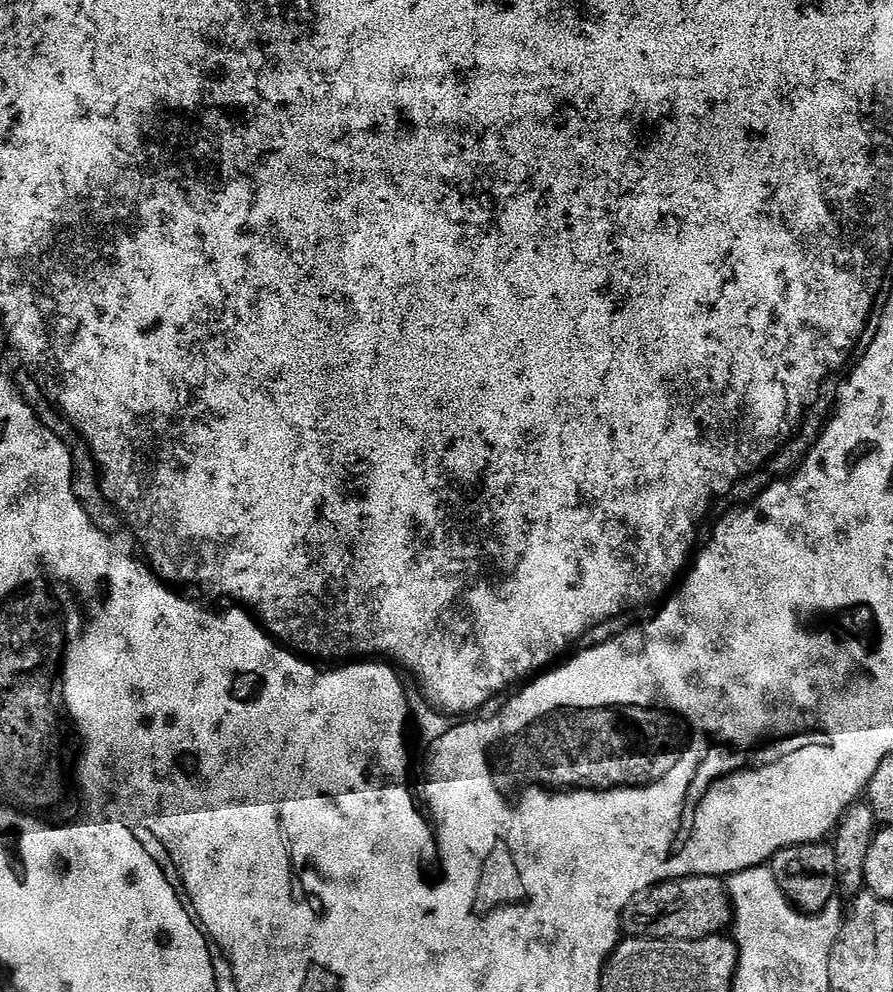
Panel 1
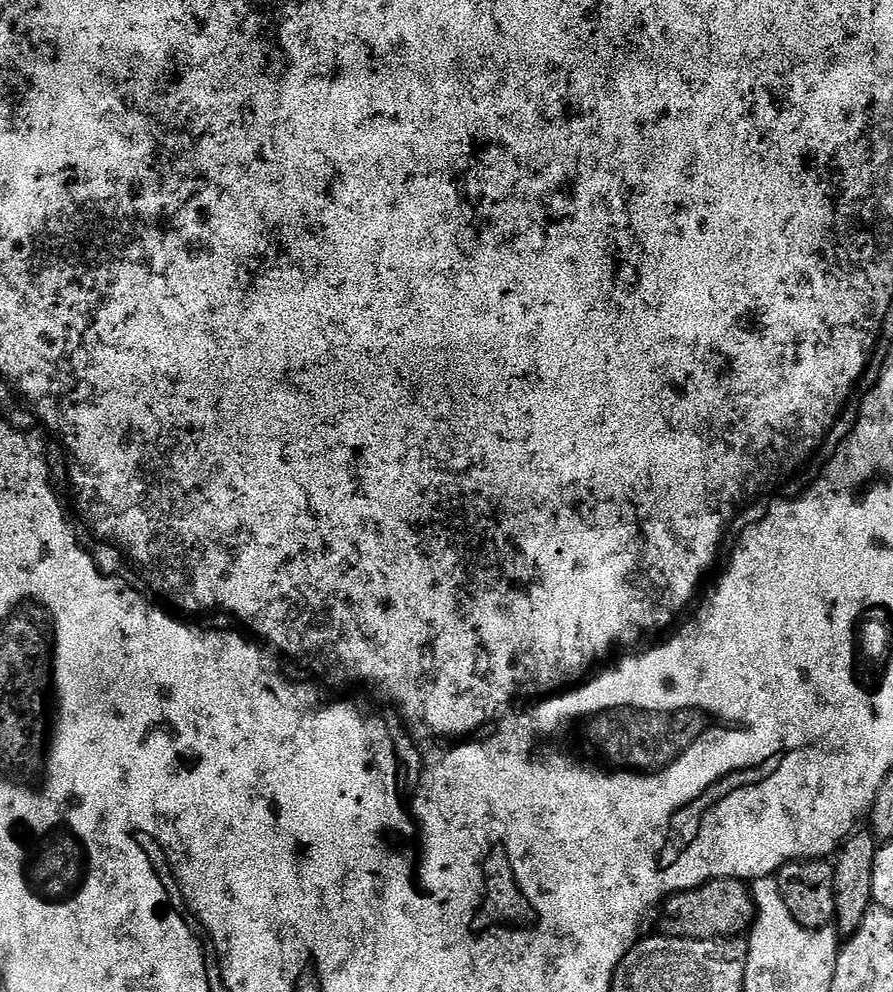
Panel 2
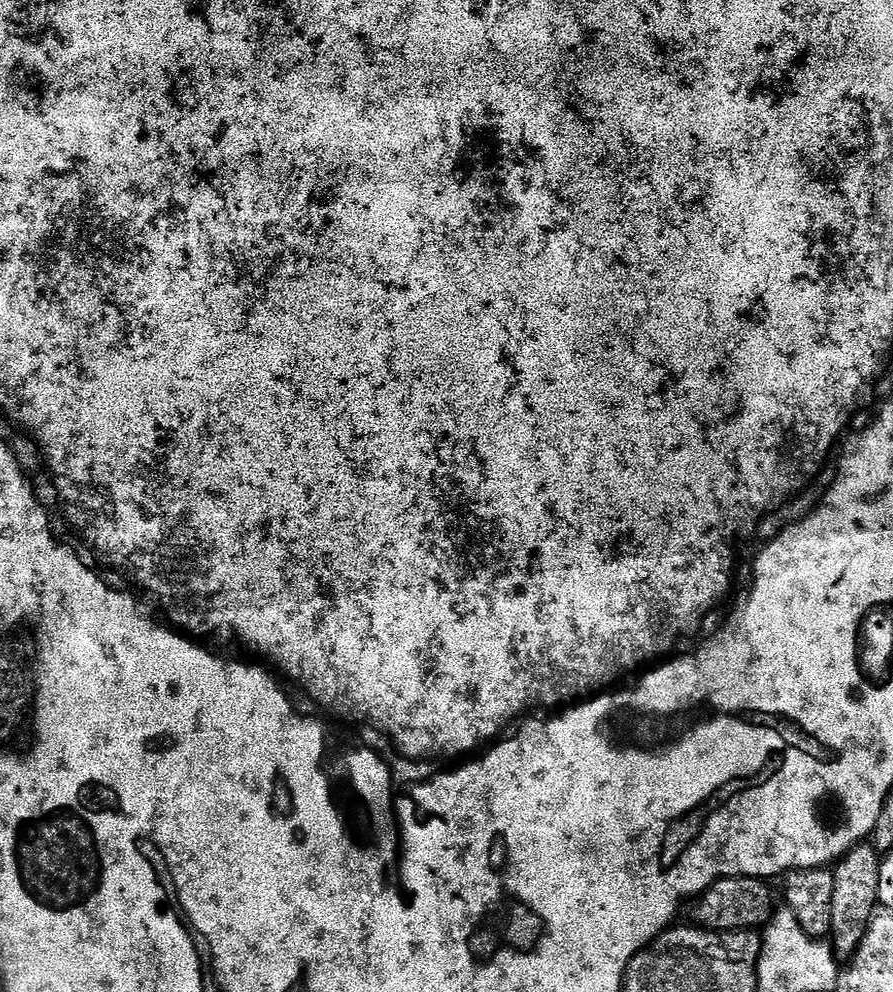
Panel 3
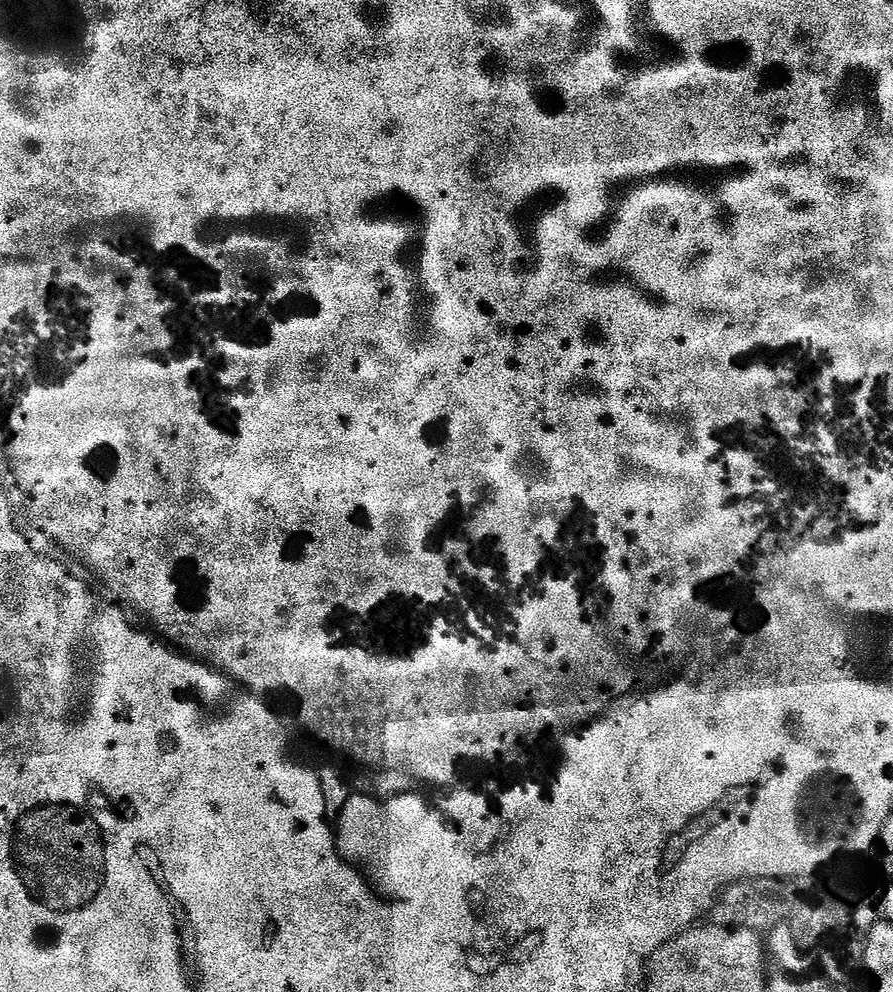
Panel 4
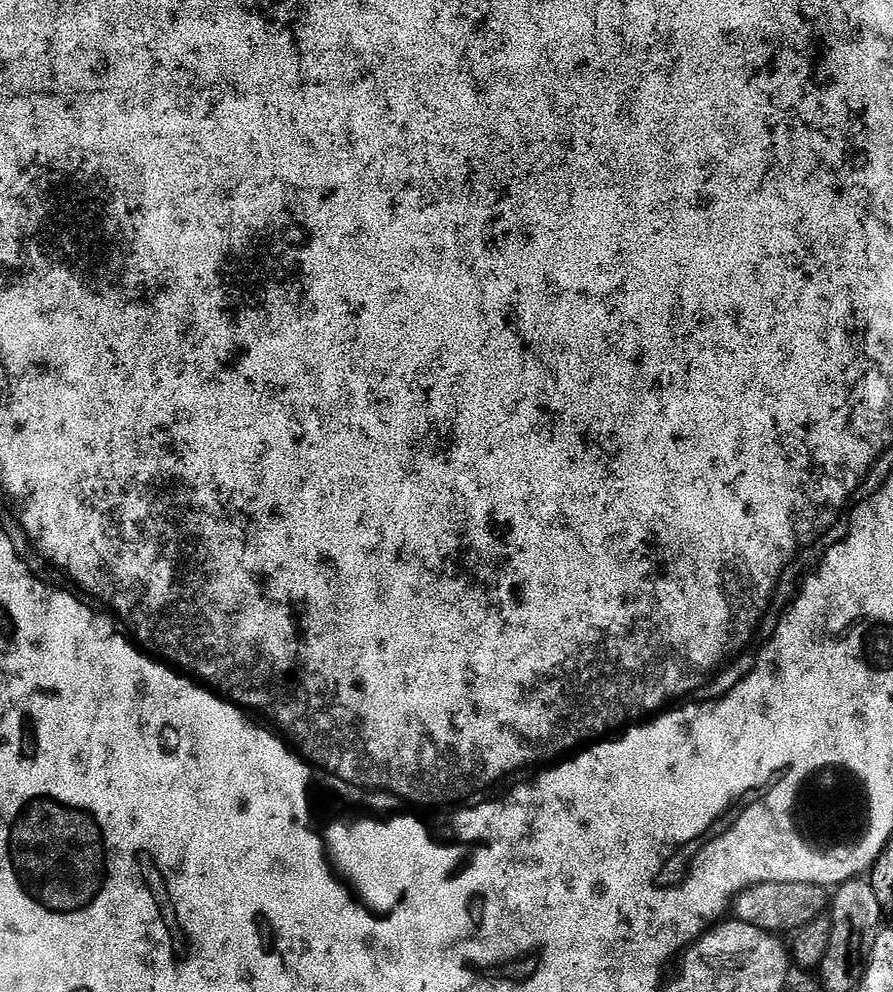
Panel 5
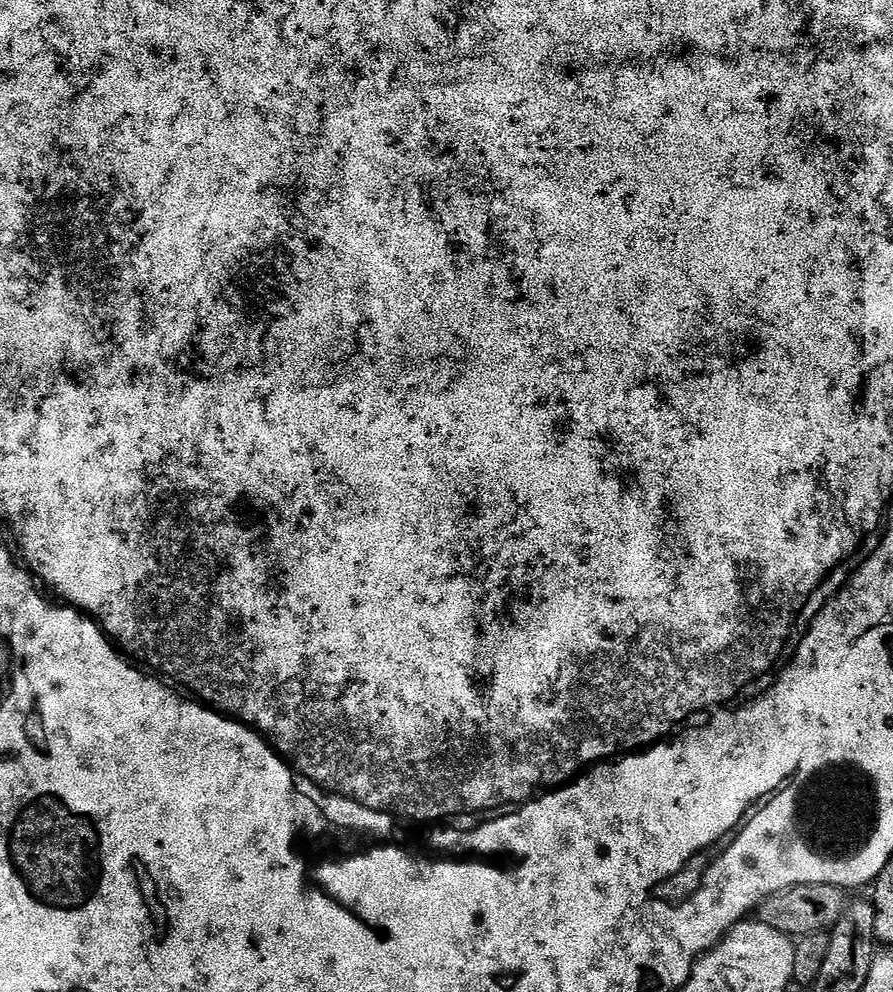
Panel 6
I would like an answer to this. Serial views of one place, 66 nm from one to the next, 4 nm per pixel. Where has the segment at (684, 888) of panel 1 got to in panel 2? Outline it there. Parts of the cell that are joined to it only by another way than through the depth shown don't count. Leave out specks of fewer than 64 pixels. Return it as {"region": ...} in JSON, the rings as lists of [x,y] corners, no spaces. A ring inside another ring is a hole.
{"region":[[[711,880],[701,888],[676,892],[662,905],[659,931],[683,940],[723,940],[740,938],[751,929],[756,918],[753,889],[743,880]]]}

